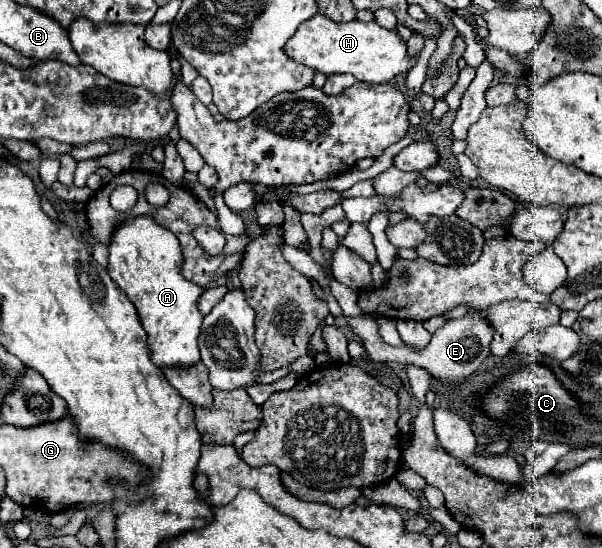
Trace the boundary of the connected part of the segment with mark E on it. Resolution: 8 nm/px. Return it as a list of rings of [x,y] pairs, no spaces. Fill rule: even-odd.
[[[469,311],[461,319],[447,321],[433,335],[431,343],[423,351],[413,351],[409,347],[391,347],[391,345],[387,345],[379,337],[378,325],[370,316],[346,318],[346,321],[353,332],[363,339],[367,361],[375,361],[375,363],[395,361],[395,363],[403,363],[403,365],[417,365],[417,367],[429,371],[435,379],[439,379],[443,383],[465,379],[465,377],[473,375],[479,369],[479,365],[487,359],[489,343],[493,339],[493,329],[489,329],[489,325],[485,325],[485,319],[477,311]]]

